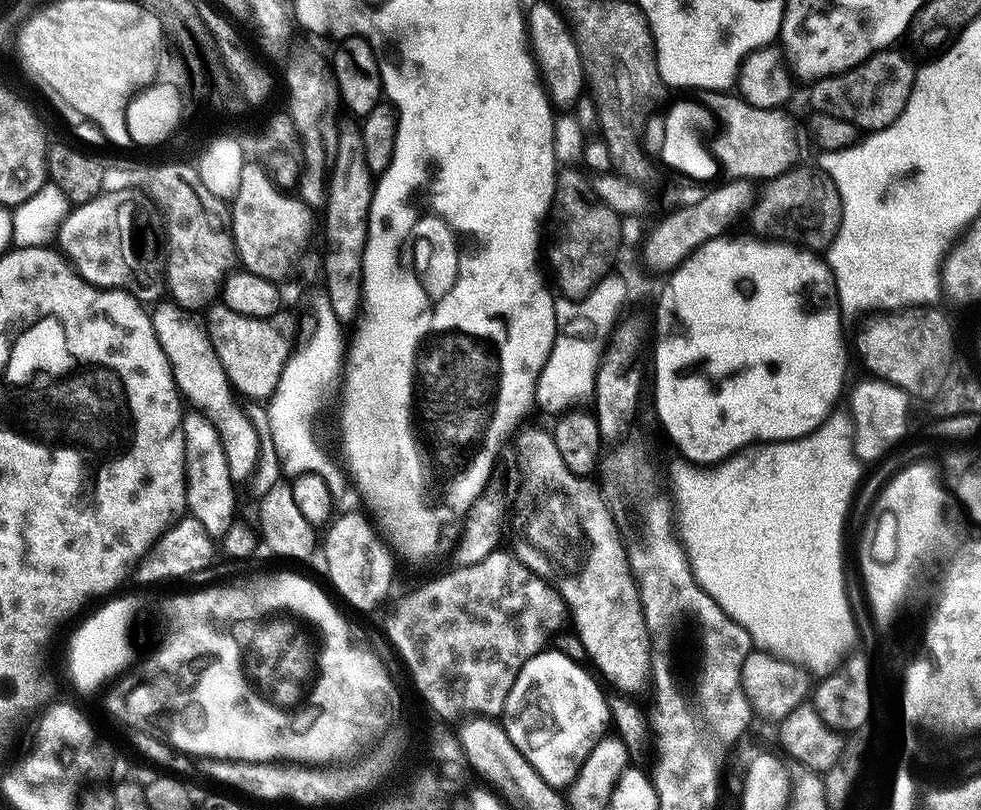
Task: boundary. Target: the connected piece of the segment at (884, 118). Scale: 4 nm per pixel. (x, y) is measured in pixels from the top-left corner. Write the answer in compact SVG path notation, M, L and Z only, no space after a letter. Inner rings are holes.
M896 46L883 48L881 52L876 52L850 70L815 81L811 85L813 104L811 107L822 114L830 114L834 118L842 118L865 133L877 132L886 126L890 126L898 118L898 114L902 114L902 110L910 98L910 90L916 81L917 65L915 63L912 64L911 58L906 53L899 52L898 49L899 47Z

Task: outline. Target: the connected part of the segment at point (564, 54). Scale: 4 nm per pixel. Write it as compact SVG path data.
M555 3L536 4L527 9L526 23L543 83L548 89L549 100L557 109L571 109L586 92L586 60L580 54L580 46L576 43L565 13Z

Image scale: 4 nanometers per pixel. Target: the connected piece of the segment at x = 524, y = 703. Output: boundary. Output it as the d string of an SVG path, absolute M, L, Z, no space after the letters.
M541 650L526 661L522 670L518 670L518 678L514 678L514 686L510 686L510 694L502 713L506 734L510 742L514 742L517 750L524 755L526 762L530 762L534 770L538 770L540 777L551 788L567 789L572 779L579 774L582 762L586 762L592 747L603 737L600 735L607 728L609 731L608 696L600 689L599 683L601 681L584 664L574 662L566 658L566 654L555 650Z

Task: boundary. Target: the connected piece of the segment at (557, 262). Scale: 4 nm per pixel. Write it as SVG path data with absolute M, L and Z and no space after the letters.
M572 168L565 172L564 169L557 171L550 209L552 237L546 240L546 268L550 276L552 271L556 279L555 291L565 300L586 298L586 294L598 286L600 279L609 275L611 268L608 267L620 248L621 215L602 202L602 198L592 188L591 179L583 171L580 172Z

